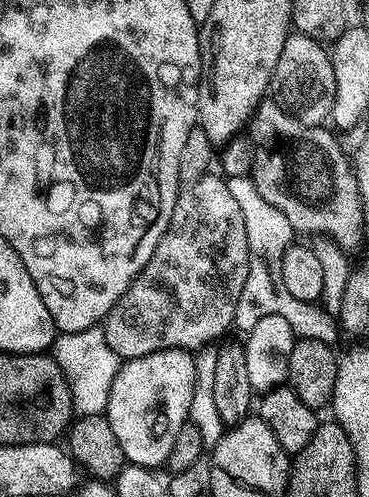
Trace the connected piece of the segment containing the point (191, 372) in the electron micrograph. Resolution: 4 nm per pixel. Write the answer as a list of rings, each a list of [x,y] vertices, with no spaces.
[[[176,347],[127,359],[120,364],[110,385],[104,416],[126,452],[142,451],[150,464],[168,464],[171,445],[175,445],[175,436],[190,418],[193,394],[197,391],[197,363],[193,358],[194,352]]]

